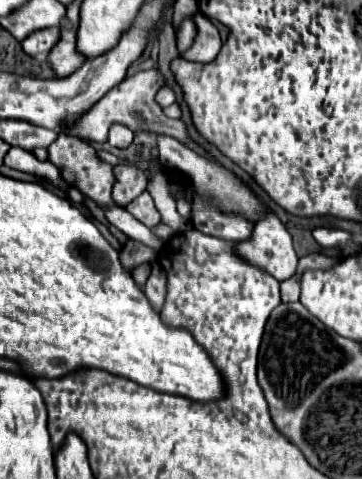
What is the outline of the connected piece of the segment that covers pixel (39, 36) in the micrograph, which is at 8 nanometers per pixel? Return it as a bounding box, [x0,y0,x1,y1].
[21,27,59,61]

